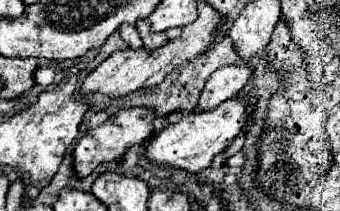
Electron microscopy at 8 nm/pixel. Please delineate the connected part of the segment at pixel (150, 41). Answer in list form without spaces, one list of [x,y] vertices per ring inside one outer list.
[[[143,19],[143,21],[137,23],[137,31],[139,31],[139,35],[143,39],[143,47],[147,51],[155,51],[161,45],[165,45],[167,41],[171,41],[171,39],[175,39],[175,37],[181,35],[181,29],[169,29],[169,31],[163,31],[163,33],[153,33],[149,29],[149,25],[147,25],[147,19]]]

